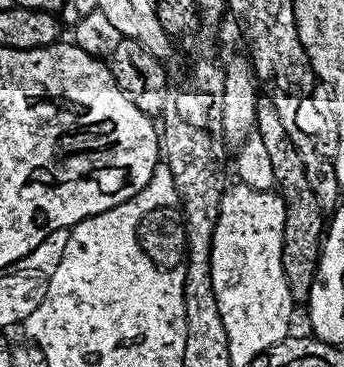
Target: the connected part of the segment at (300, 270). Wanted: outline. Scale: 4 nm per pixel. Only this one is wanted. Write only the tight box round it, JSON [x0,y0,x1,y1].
[256,94,328,305]

